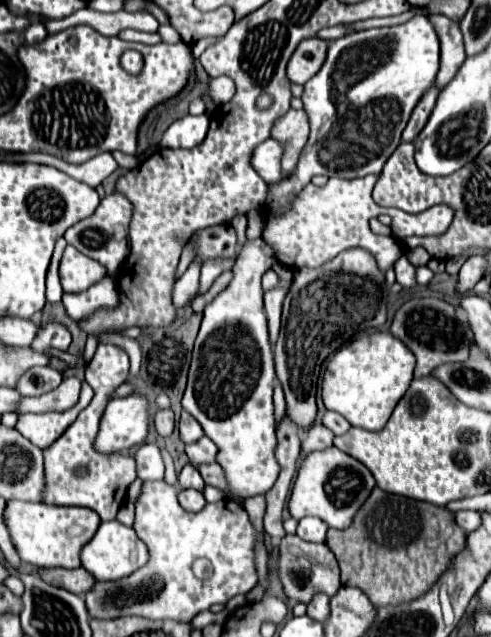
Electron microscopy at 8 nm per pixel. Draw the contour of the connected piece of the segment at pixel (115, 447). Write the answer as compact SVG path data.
M131 394L113 398L101 418L95 448L99 452L121 452L139 446L151 426L151 402L147 396Z

